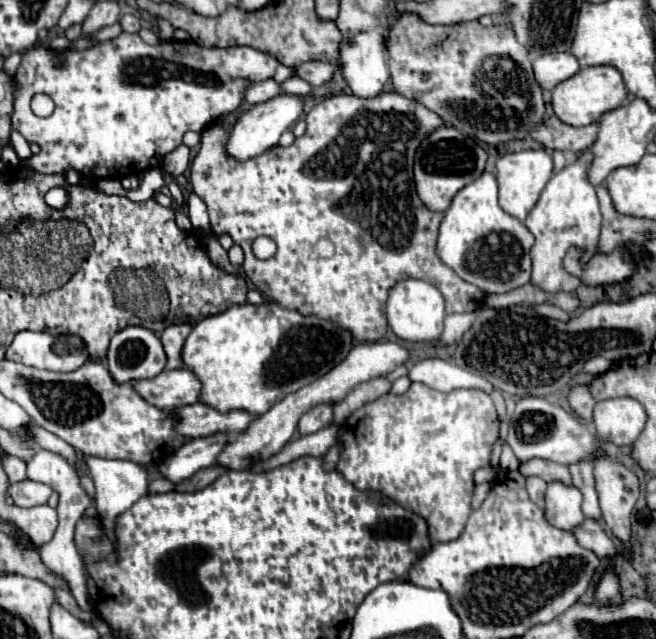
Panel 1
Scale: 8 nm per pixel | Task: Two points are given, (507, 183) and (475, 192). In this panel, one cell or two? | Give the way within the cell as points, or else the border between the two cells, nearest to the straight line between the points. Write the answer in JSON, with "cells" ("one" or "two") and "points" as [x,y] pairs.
{"cells":"two","points":[[493,171],[498,184],[500,207],[506,213],[508,213],[508,215],[515,217],[516,219],[518,219],[518,221],[524,222]]}

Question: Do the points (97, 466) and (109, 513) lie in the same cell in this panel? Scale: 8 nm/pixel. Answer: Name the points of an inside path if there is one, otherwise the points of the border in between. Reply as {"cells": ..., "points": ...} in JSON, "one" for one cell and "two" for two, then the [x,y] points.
{"cells":"one","points":[[107,490]]}

